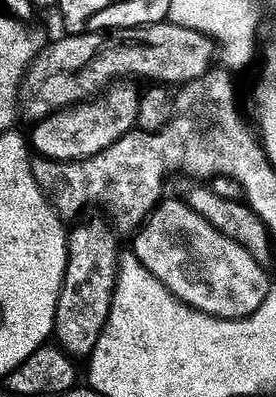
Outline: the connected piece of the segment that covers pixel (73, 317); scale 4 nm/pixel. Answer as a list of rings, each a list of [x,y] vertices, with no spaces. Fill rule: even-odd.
[[[85,221],[69,233],[69,258],[59,291],[53,331],[56,344],[73,359],[89,359],[92,356],[112,308],[118,273],[119,237],[114,226],[105,221]]]

